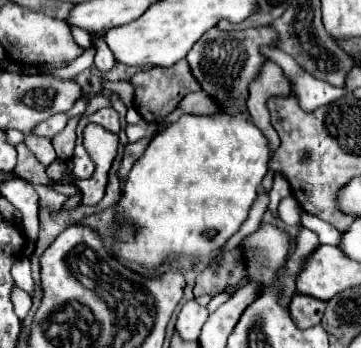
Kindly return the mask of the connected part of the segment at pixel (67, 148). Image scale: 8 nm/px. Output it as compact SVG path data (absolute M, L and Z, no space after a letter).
M79 116L77 118L71 118L69 122L67 122L67 126L63 128L63 132L59 132L59 134L55 134L53 136L53 146L55 146L55 152L57 152L57 156L61 158L61 160L69 160L71 158L71 154L73 154L73 148L75 148L75 126L77 126L77 120L79 120Z

